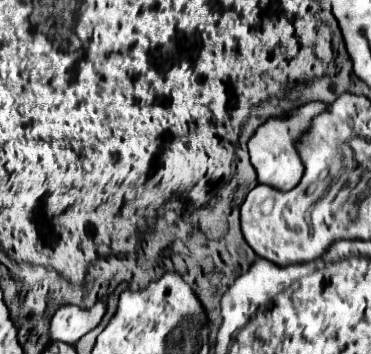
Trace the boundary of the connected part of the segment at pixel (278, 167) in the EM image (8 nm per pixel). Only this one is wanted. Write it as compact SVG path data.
M324 102L304 104L302 108L290 112L286 120L270 118L256 130L256 134L248 142L248 150L250 150L250 162L256 168L260 184L268 184L278 190L292 190L300 182L304 166L298 158L294 142L296 142L296 138L300 138L300 132L304 132L304 128L310 124L308 120L312 120L316 116L316 112L320 114L324 110L324 106L328 106L328 104L324 104Z

